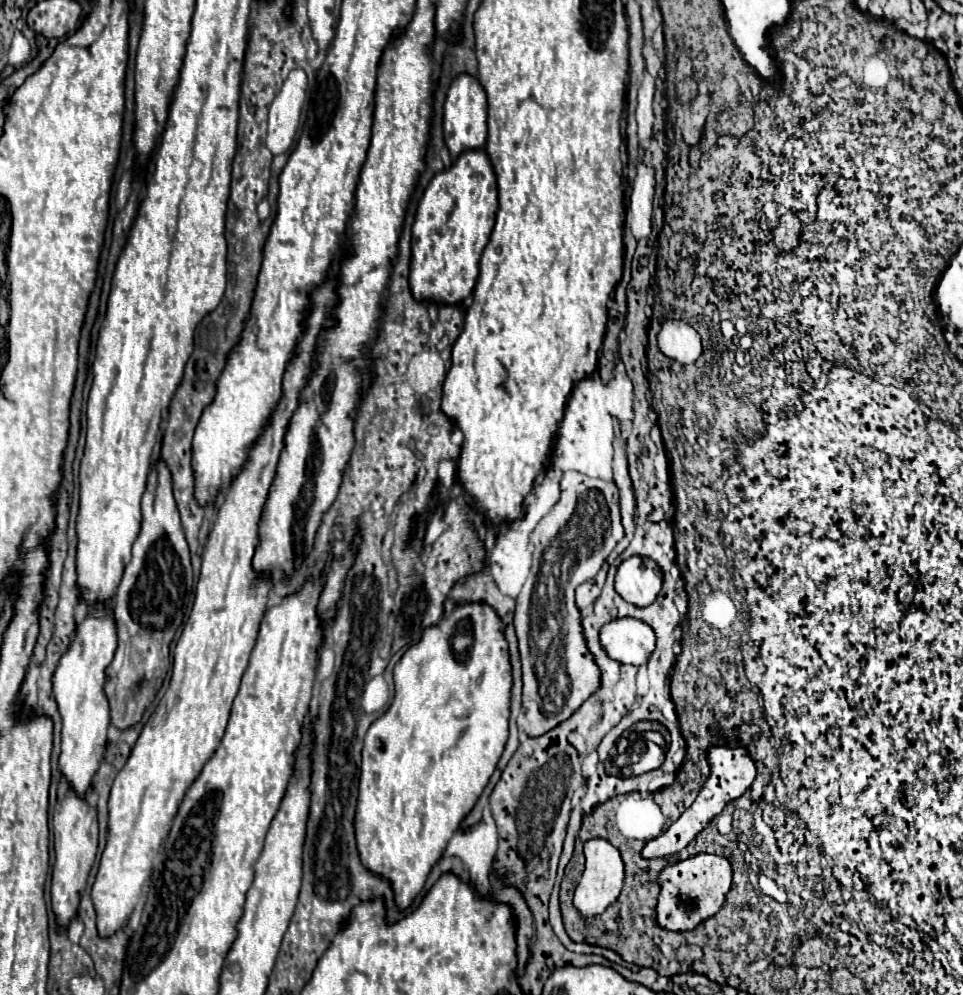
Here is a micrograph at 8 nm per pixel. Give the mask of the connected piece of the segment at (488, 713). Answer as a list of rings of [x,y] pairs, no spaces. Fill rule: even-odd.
[[[488,605],[452,609],[450,617],[444,617],[438,625],[426,629],[420,643],[410,647],[396,663],[394,683],[396,693],[392,705],[370,725],[364,737],[354,827],[360,863],[364,863],[368,871],[376,871],[380,879],[392,883],[394,905],[398,911],[404,911],[422,891],[430,869],[444,855],[444,849],[462,819],[472,811],[494,773],[508,739],[512,675],[508,643],[498,615]],[[458,633],[470,637],[466,661],[458,659],[454,649]]]

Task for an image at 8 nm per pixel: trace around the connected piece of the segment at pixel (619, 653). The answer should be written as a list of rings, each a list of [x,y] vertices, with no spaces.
[[[626,617],[604,625],[600,631],[600,643],[614,661],[642,667],[654,651],[656,635],[650,625]]]

